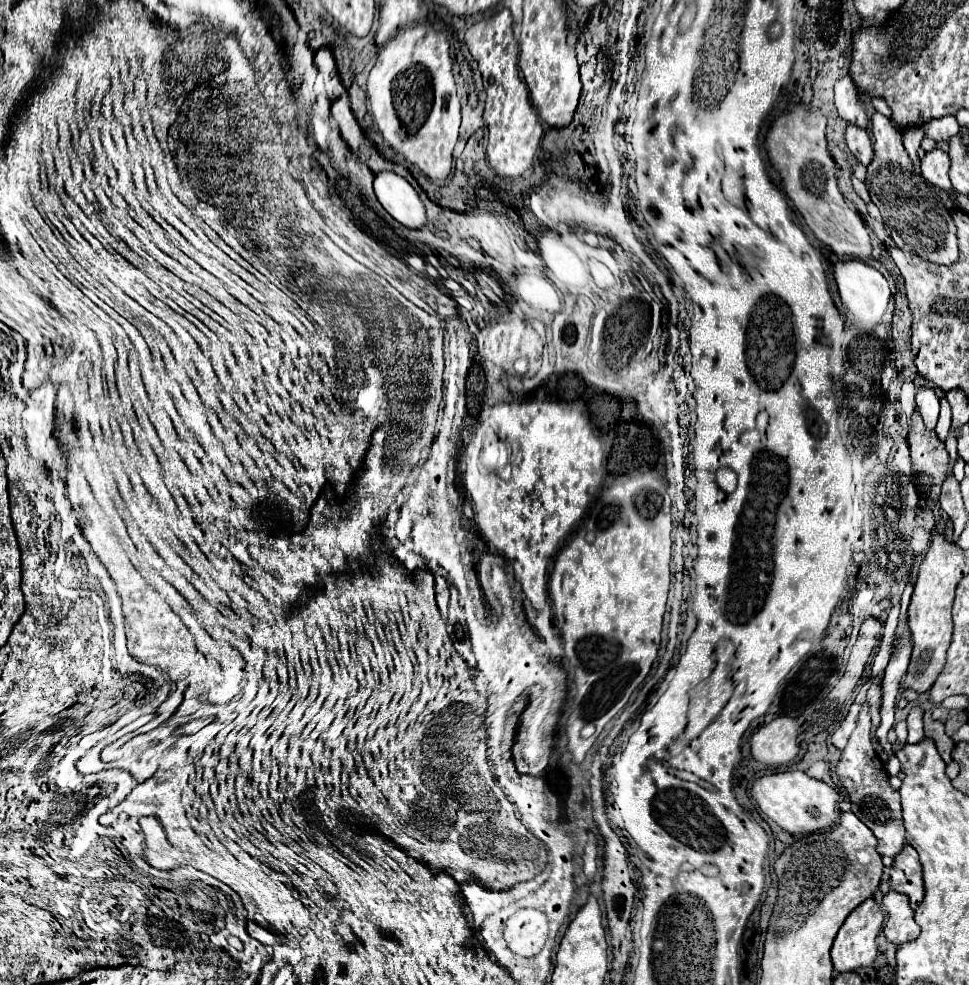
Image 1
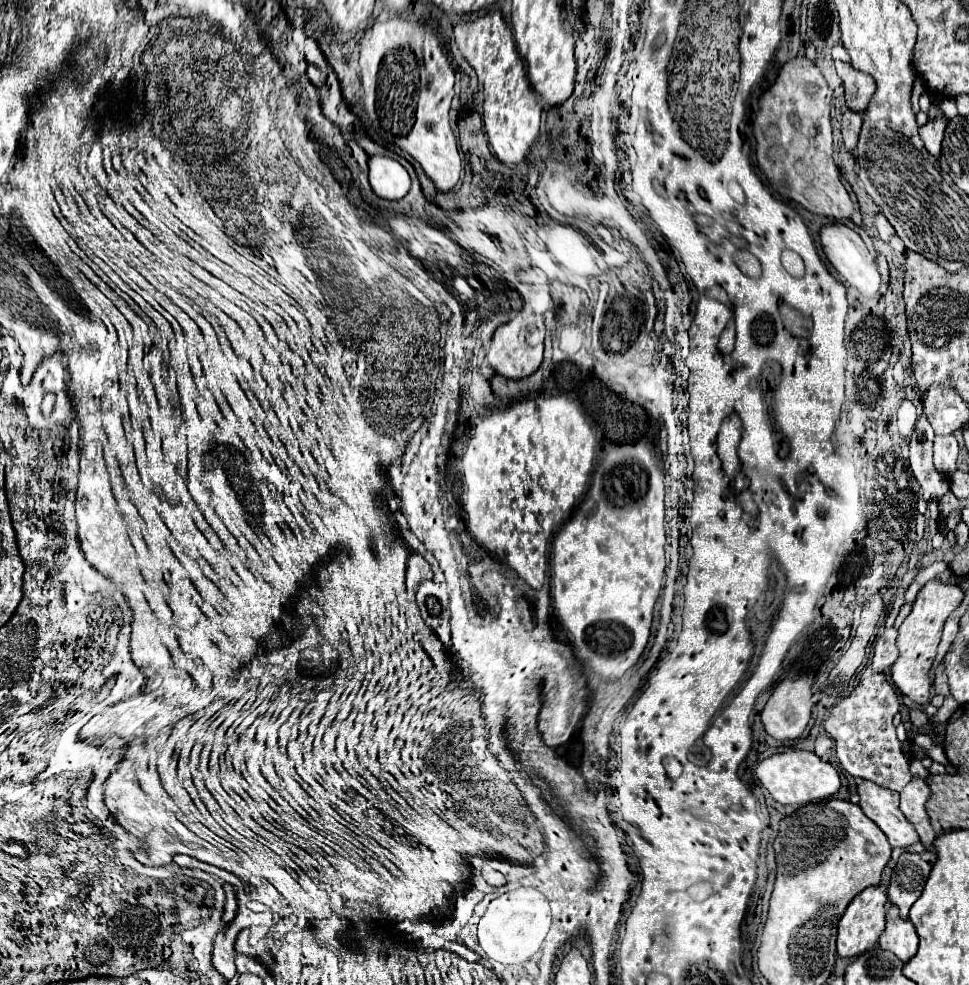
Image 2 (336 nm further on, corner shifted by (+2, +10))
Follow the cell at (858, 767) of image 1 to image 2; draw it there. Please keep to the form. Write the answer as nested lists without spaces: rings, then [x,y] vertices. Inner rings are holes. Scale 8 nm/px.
[[[861,780],[857,786],[861,796],[861,810],[885,832],[891,846],[907,848],[919,842],[915,828],[907,822],[903,812],[899,810],[899,794],[887,790],[883,786],[875,786],[869,780]]]

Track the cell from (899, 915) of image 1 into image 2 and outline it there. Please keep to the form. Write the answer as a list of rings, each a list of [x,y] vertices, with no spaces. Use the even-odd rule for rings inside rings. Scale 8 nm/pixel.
[[[889,906],[887,910],[887,928],[881,934],[879,946],[895,952],[897,958],[901,958],[903,962],[907,962],[911,956],[917,954],[917,932],[915,926],[909,920],[903,920],[899,916],[899,908],[897,906]]]

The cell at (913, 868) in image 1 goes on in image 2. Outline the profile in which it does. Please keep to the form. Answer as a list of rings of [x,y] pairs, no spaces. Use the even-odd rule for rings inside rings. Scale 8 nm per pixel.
[[[925,850],[921,854],[905,852],[901,854],[897,866],[893,868],[891,884],[889,884],[889,900],[891,904],[899,906],[901,916],[905,920],[909,918],[909,908],[923,892],[931,866],[935,864],[935,858],[937,854],[933,850]]]

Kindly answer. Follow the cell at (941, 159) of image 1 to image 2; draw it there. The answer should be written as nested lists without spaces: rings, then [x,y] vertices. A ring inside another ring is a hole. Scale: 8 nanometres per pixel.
[[[937,116],[919,128],[919,134],[921,134],[921,140],[925,142],[925,148],[937,158],[941,154],[941,142],[943,142],[943,132],[947,128],[947,122],[949,120],[945,116]]]

